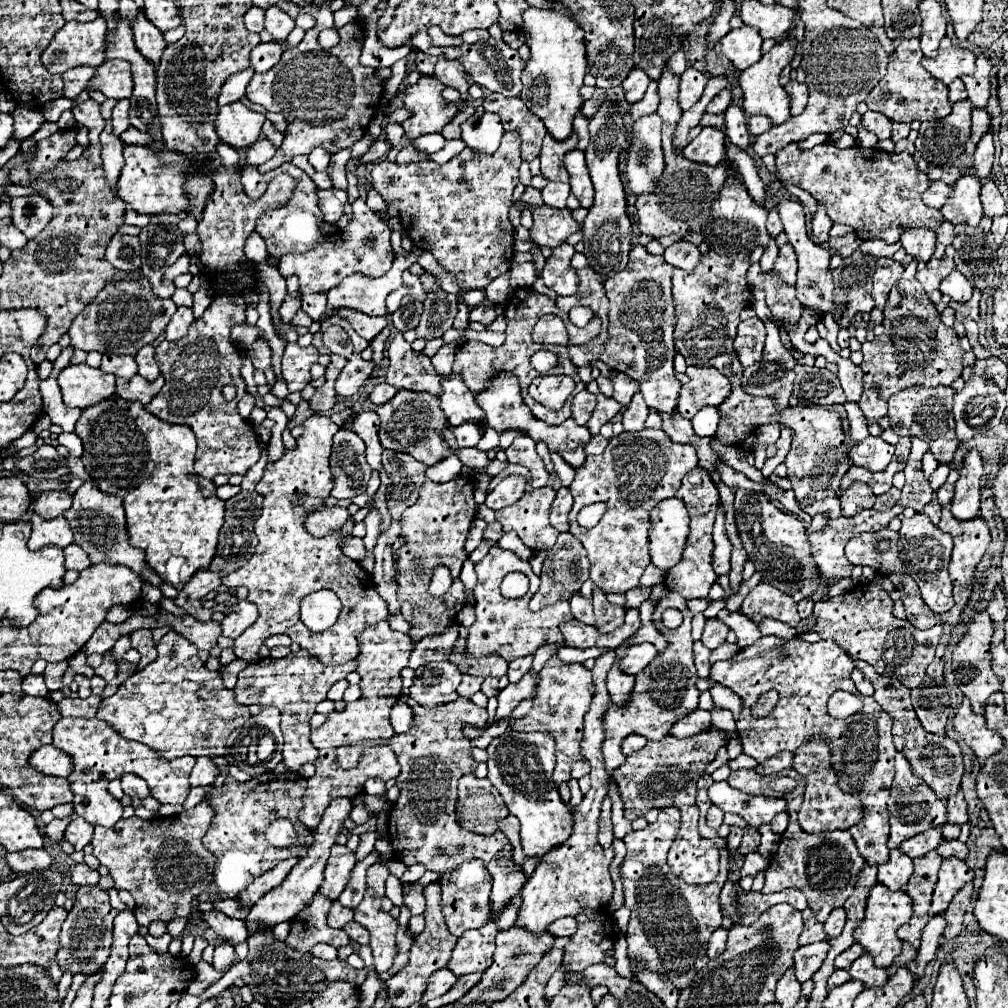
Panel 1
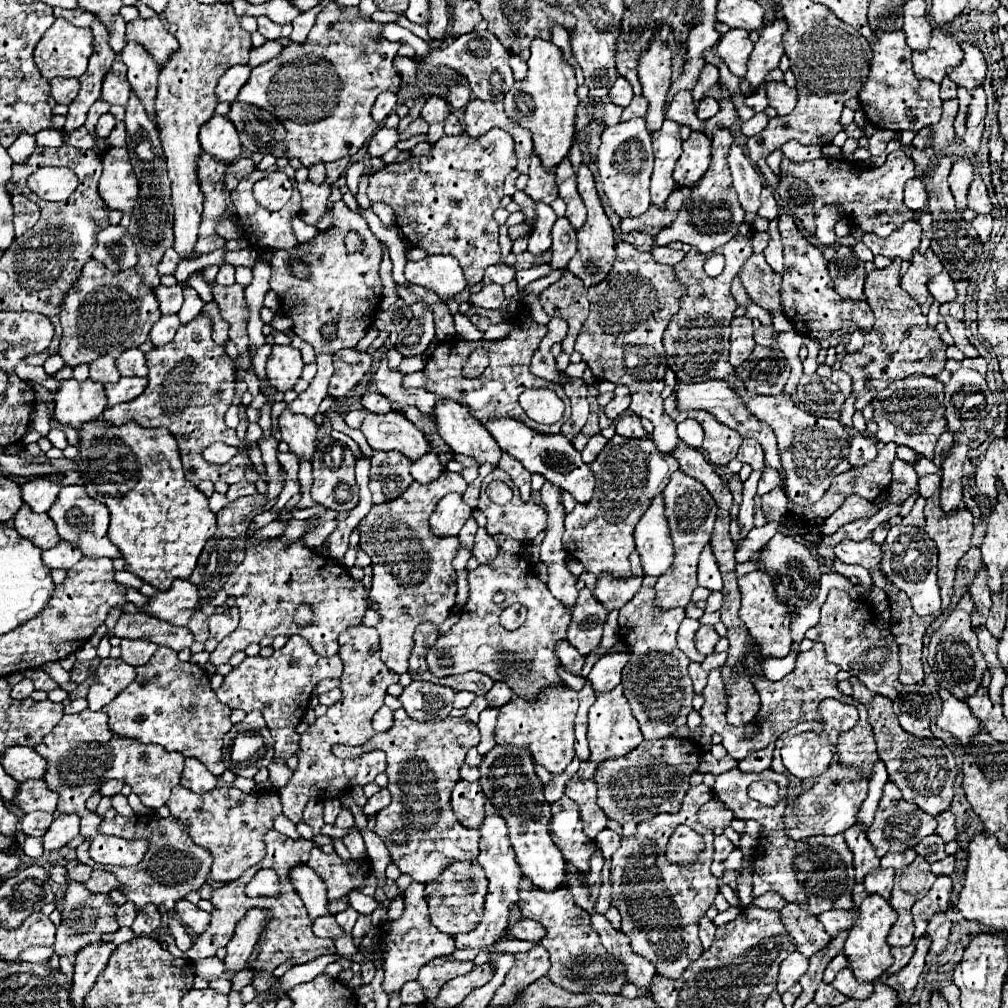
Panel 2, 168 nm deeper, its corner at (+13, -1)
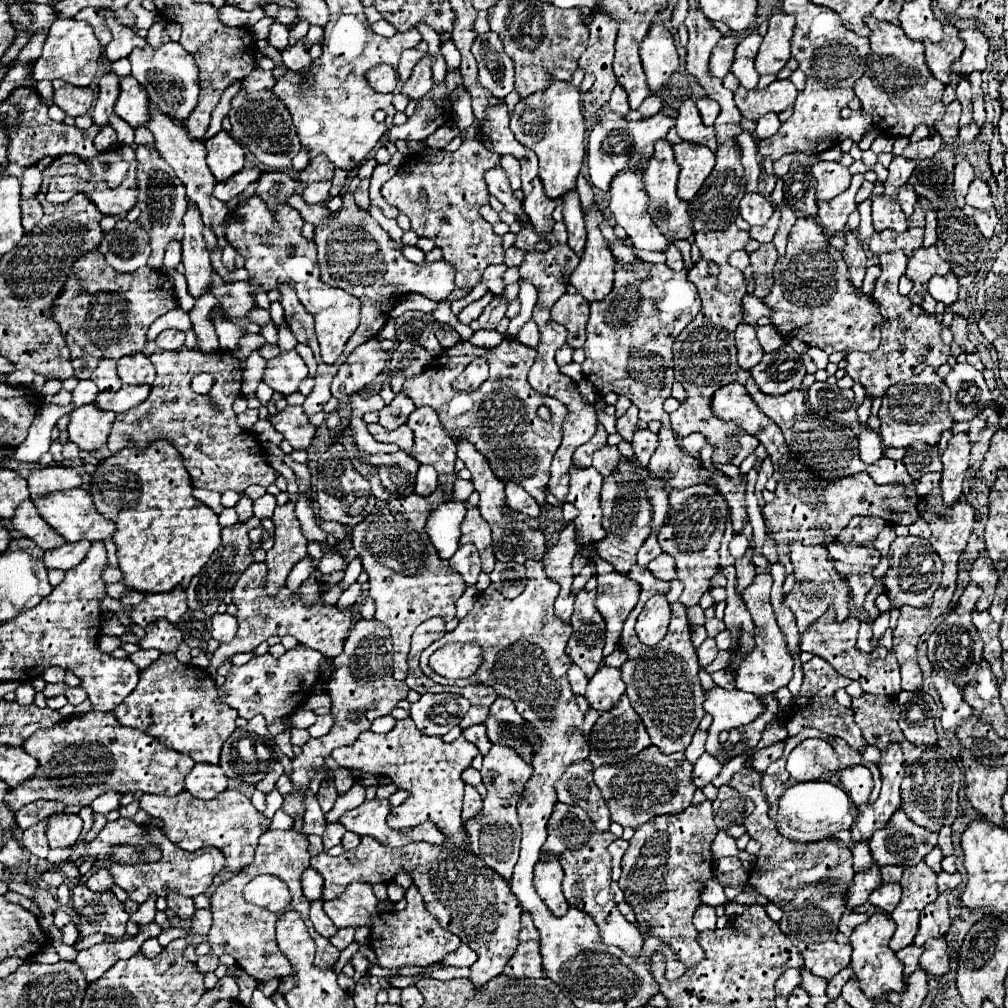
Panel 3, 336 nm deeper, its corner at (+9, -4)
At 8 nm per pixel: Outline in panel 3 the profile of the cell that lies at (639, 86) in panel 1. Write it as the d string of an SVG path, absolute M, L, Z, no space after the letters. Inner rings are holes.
M621 85L615 87L615 91L613 91L611 99L609 99L609 107L611 107L611 111L615 111L619 115L629 113L629 99L627 99L627 93L625 93L625 89Z

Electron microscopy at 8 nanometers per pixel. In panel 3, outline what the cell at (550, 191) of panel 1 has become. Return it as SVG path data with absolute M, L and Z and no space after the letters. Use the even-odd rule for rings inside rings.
M521 279L521 281L519 281L519 287L521 287L521 289L519 289L521 311L519 311L519 315L517 315L517 317L513 317L513 319L511 319L509 329L507 329L505 337L515 337L515 335L519 333L519 329L529 321L531 311L533 311L535 303L537 303L537 289L535 289L535 285L527 283L527 279Z

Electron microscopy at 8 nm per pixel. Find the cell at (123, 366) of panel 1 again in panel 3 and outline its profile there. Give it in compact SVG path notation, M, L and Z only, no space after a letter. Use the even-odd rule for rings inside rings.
M99 361L99 365L95 367L95 373L91 375L91 381L99 387L99 391L119 391L121 389L121 381L115 369L115 361Z

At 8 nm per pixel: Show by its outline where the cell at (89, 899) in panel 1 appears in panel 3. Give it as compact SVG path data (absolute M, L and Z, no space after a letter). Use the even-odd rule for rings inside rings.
M77 885L73 889L73 909L79 919L79 937L87 937L93 933L105 933L109 937L123 937L125 923L129 915L125 905L111 891L89 891L85 885Z

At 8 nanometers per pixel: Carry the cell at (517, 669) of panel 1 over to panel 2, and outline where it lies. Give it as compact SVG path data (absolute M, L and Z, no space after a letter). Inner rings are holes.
M495 682L493 688L485 694L485 700L489 704L489 708L501 708L511 700L511 690L503 684L503 682Z

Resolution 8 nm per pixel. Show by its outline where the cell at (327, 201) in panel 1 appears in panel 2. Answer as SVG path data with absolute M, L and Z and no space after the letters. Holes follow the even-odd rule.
M307 180L307 182L297 184L297 188L299 188L299 194L303 198L301 220L307 224L315 224L327 208L327 202L331 196L331 186L329 184L313 184Z

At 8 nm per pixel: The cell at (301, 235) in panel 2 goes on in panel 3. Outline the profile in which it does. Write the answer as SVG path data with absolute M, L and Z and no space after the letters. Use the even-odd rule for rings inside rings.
M251 197L239 211L241 221L231 219L225 237L227 241L241 251L245 257L245 269L249 271L249 281L253 285L261 285L265 291L277 289L281 283L289 283L295 287L307 311L315 315L315 331L319 339L320 354L323 363L335 363L337 357L343 353L347 339L355 333L359 325L359 309L361 303L357 297L349 295L343 289L329 287L319 279L319 265L317 265L317 245L311 239L301 235L303 219L297 209L279 205L273 213L267 209L261 197Z

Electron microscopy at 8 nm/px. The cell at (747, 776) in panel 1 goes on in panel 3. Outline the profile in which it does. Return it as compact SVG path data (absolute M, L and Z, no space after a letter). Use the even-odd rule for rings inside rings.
M741 769L739 773L735 773L731 777L729 787L737 789L739 793L745 793L755 803L755 811L745 819L743 825L745 825L747 833L751 835L751 839L761 843L761 851L757 855L755 867L749 877L749 883L761 895L765 895L769 901L777 903L779 907L785 907L795 897L795 893L805 887L835 885L835 887L847 891L853 885L853 875L855 875L853 855L839 839L823 839L823 841L815 841L815 843L795 843L795 841L781 837L781 833L775 829L775 823L769 819L769 803L761 789L761 773L753 771L753 769ZM821 865L827 867L825 875L821 869L815 869Z

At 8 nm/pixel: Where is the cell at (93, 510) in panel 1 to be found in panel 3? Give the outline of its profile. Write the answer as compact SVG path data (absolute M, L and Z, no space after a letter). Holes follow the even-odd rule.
M69 489L69 491L59 491L59 493L51 493L47 495L47 499L43 499L39 505L37 505L41 517L51 525L55 527L57 533L63 535L65 541L81 541L81 539L87 539L87 541L107 541L113 537L115 533L115 523L107 517L103 517L95 505L93 505L93 499L89 495L89 491L85 489Z

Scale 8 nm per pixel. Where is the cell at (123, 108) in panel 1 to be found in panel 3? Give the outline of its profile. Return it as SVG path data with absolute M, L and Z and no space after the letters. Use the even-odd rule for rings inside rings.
M105 125L99 129L99 135L95 137L95 145L99 145L101 151L107 151L111 149L113 145L117 145L117 133L111 125Z

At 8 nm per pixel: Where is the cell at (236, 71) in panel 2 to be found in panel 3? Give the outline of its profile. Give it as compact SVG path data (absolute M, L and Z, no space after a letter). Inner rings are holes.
M255 67L255 69L241 81L239 95L249 95L249 93L255 93L255 91L261 91L261 89L271 89L271 85L275 85L273 73Z

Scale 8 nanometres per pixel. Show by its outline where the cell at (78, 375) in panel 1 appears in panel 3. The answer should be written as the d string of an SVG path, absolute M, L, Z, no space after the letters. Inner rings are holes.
M81 405L69 413L69 439L83 451L95 451L107 443L115 413L101 411L97 405Z

